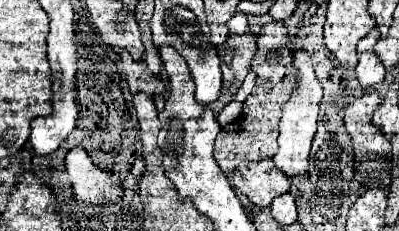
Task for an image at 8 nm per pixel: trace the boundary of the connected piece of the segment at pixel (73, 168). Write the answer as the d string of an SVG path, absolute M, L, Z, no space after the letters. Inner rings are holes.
M76 146L67 153L65 157L65 168L69 172L69 178L71 178L71 186L73 186L73 200L77 204L105 204L107 202L107 194L111 192L111 198L113 198L113 204L115 206L121 206L117 204L117 180L113 180L107 172L101 172L89 158L89 154L81 148Z

